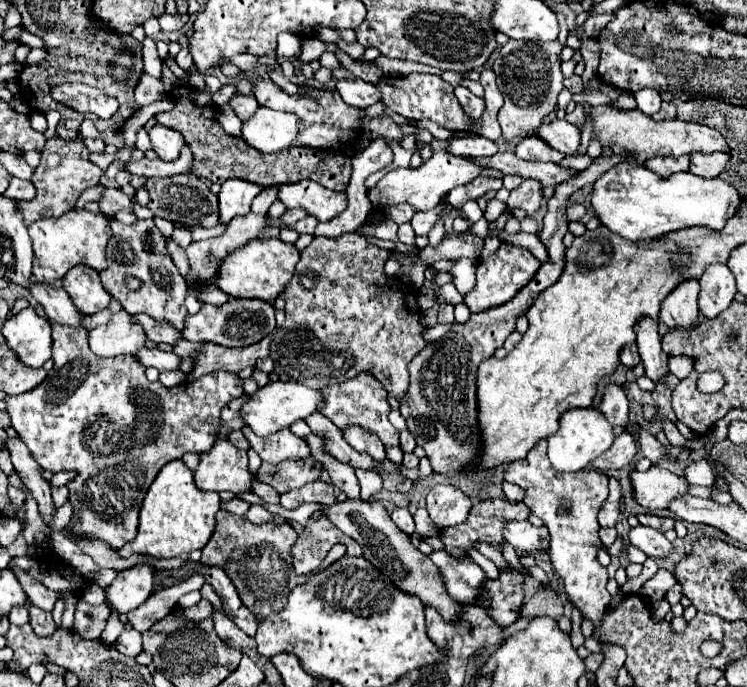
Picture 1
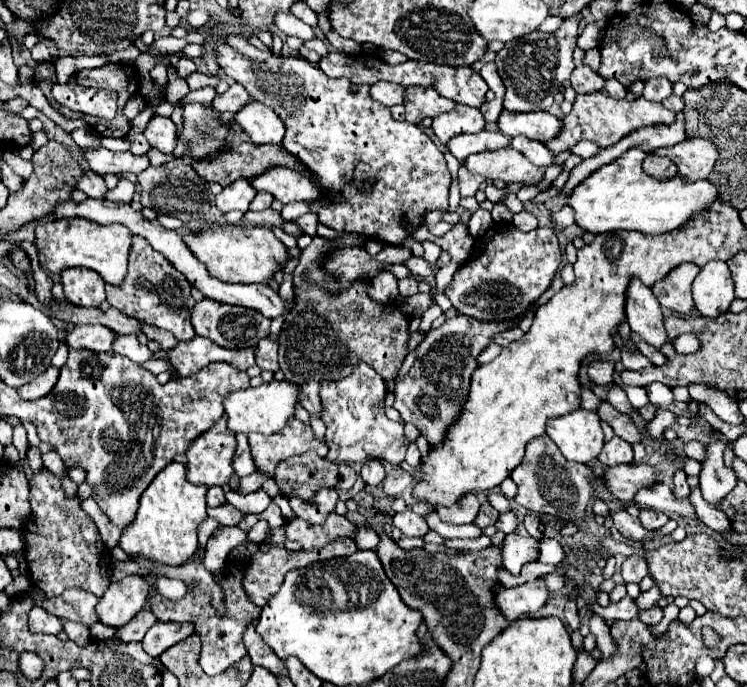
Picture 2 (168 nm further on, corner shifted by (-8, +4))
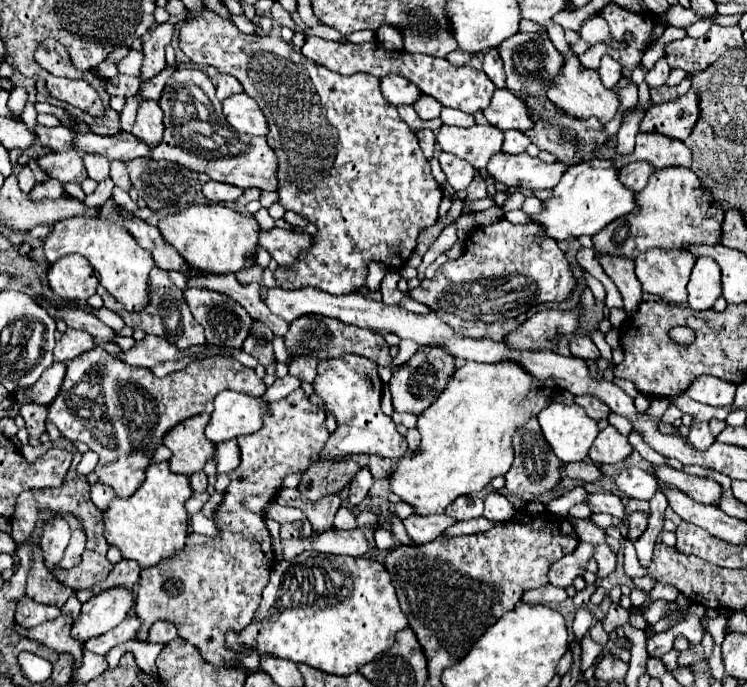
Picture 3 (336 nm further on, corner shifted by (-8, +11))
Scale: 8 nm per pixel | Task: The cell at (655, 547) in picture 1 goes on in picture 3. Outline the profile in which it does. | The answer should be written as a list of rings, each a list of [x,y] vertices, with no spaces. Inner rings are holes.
[[[594,492],[588,498],[588,506],[592,512],[606,512],[610,516],[624,518],[624,504],[622,504],[620,496],[612,494],[612,492]]]

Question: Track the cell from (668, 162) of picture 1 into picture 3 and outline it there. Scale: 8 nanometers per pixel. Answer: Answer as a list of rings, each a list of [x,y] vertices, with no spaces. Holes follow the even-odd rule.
[[[632,162],[620,170],[620,180],[634,192],[640,192],[656,168],[646,162]]]

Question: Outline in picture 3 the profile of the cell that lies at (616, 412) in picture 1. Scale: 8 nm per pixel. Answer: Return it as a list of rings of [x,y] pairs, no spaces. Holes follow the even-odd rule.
[[[576,334],[570,338],[570,348],[572,348],[572,354],[576,358],[582,358],[582,360],[592,360],[596,362],[600,358],[600,352],[596,348],[596,344],[590,340],[590,336],[584,336],[584,334]]]

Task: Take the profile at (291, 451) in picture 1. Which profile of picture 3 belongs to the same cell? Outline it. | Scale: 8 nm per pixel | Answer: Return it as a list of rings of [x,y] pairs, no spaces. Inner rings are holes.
[[[300,388],[286,398],[272,402],[270,408],[272,408],[272,416],[264,422],[264,426],[258,432],[238,438],[242,462],[230,474],[232,482],[226,488],[224,500],[218,508],[216,520],[214,520],[218,524],[218,528],[222,530],[222,534],[218,538],[190,534],[184,552],[178,552],[174,558],[164,560],[158,566],[142,570],[138,590],[136,590],[136,606],[134,606],[138,618],[142,618],[142,622],[144,622],[144,626],[140,628],[140,634],[138,634],[140,640],[148,640],[148,628],[154,622],[168,620],[168,622],[176,624],[180,637],[190,644],[194,644],[202,652],[202,656],[204,656],[204,660],[208,660],[208,664],[222,666],[228,662],[238,662],[248,670],[258,670],[260,656],[240,656],[238,652],[228,652],[228,648],[224,648],[224,636],[230,630],[242,632],[250,624],[254,612],[260,606],[262,590],[268,584],[268,576],[274,566],[274,552],[272,552],[272,538],[264,524],[264,510],[266,510],[270,498],[274,498],[276,492],[282,488],[282,478],[292,472],[302,472],[304,468],[308,468],[310,458],[314,454],[320,454],[326,440],[330,438],[330,432],[326,428],[326,414],[318,406],[314,406]]]

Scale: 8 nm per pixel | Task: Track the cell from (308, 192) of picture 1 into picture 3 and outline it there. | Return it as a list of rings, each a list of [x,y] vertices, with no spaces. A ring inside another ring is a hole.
[[[178,68],[174,72],[174,76],[168,80],[158,104],[164,110],[166,130],[164,130],[164,140],[156,148],[150,148],[150,158],[178,162],[180,166],[208,174],[212,180],[234,184],[234,186],[240,186],[240,188],[256,186],[260,190],[274,190],[276,192],[276,188],[278,188],[278,158],[276,158],[276,152],[268,146],[264,136],[240,134],[228,124],[228,120],[224,120],[224,114],[220,112],[222,102],[216,98],[216,86],[206,76],[206,72],[202,72],[200,68]]]

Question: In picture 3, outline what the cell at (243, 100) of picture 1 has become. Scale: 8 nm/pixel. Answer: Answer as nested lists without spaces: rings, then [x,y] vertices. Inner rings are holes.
[[[220,74],[220,76],[218,76],[218,82],[216,82],[216,90],[218,90],[218,98],[220,98],[220,100],[226,100],[228,96],[240,94],[240,92],[242,92],[242,84],[240,84],[234,76]]]

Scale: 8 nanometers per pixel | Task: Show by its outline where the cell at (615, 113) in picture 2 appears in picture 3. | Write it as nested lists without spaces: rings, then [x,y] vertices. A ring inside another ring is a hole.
[[[564,56],[566,64],[562,74],[554,80],[554,86],[548,88],[548,100],[556,104],[562,112],[568,112],[570,116],[576,116],[578,120],[588,120],[588,118],[598,118],[602,124],[608,124],[614,114],[618,112],[620,106],[620,96],[606,88],[598,76],[598,70],[584,68],[576,56]]]

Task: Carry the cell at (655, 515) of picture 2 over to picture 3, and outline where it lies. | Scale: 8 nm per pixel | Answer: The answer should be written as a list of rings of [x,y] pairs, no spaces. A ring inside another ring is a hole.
[[[634,510],[630,516],[628,516],[628,538],[634,542],[648,526],[648,514],[646,512],[640,512],[640,510]]]

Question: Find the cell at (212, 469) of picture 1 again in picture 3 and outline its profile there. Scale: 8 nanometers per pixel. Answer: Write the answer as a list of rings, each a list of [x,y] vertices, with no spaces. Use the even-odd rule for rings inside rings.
[[[200,414],[184,420],[166,434],[164,446],[172,450],[170,458],[172,472],[188,476],[200,472],[208,460],[214,460],[216,444],[212,444],[204,436],[206,426],[208,426],[208,414]]]

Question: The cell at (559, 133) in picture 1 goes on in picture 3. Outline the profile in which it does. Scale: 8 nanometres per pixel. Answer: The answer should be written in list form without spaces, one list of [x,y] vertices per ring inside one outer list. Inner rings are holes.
[[[508,88],[496,90],[490,106],[484,110],[486,120],[500,130],[530,130],[534,128],[534,118],[530,108],[526,108],[520,96],[514,96]]]

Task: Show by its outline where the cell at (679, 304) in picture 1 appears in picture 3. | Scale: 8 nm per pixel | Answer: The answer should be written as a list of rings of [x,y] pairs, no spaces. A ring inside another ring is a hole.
[[[652,248],[636,260],[636,276],[644,290],[660,296],[672,304],[686,304],[686,284],[694,268],[696,256],[686,250],[660,250]]]

